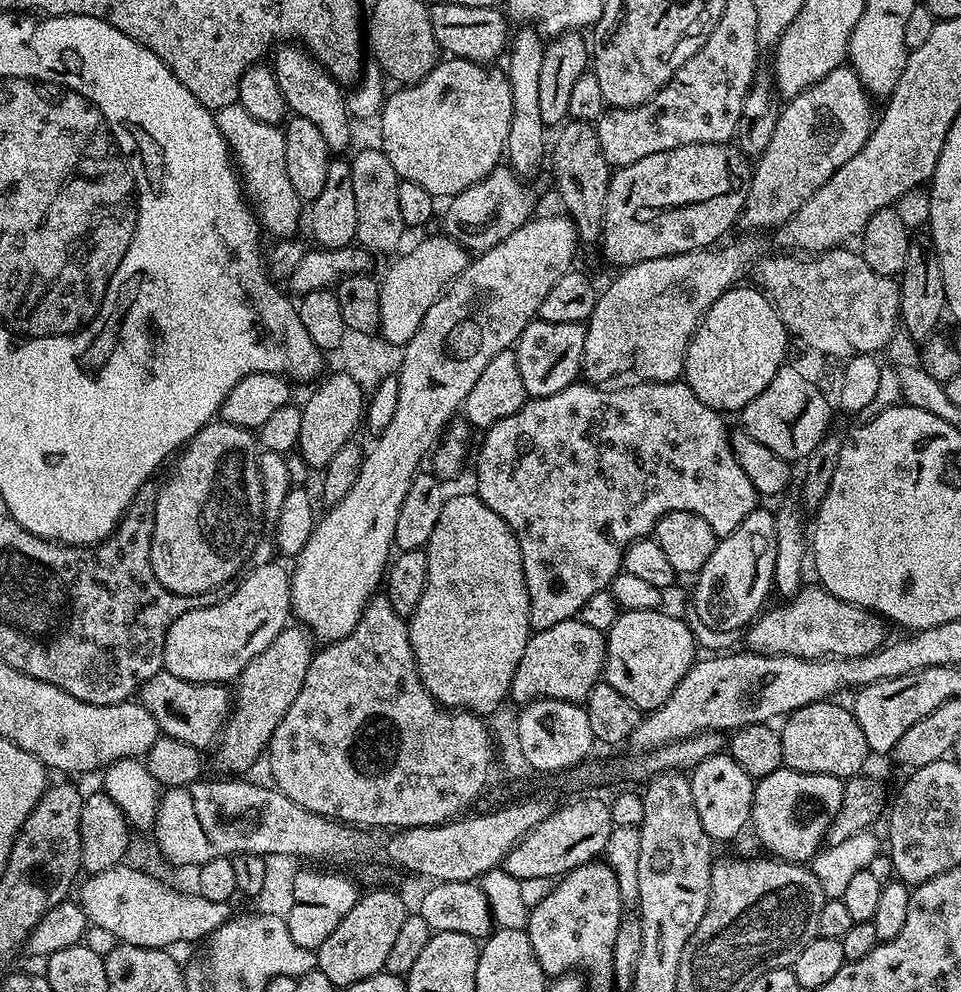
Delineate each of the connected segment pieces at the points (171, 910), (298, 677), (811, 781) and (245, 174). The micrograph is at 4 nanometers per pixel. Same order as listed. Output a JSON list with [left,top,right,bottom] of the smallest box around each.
[[78,863,234,950],[214,626,314,774],[751,768,845,862],[219,102,302,237]]

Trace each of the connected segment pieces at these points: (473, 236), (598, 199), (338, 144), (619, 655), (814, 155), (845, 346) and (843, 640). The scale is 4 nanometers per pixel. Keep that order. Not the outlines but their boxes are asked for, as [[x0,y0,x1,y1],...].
[[442,166,537,254],[550,119,610,245],[270,46,354,154],[603,611,698,714],[742,66,874,231],[754,246,900,356],[747,586,885,660]]

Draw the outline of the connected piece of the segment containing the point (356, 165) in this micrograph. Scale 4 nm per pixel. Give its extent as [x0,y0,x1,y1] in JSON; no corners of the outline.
[350,147,406,254]

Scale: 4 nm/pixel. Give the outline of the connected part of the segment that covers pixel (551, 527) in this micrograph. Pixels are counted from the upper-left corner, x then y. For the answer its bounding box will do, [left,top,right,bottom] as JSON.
[474,379,758,630]

